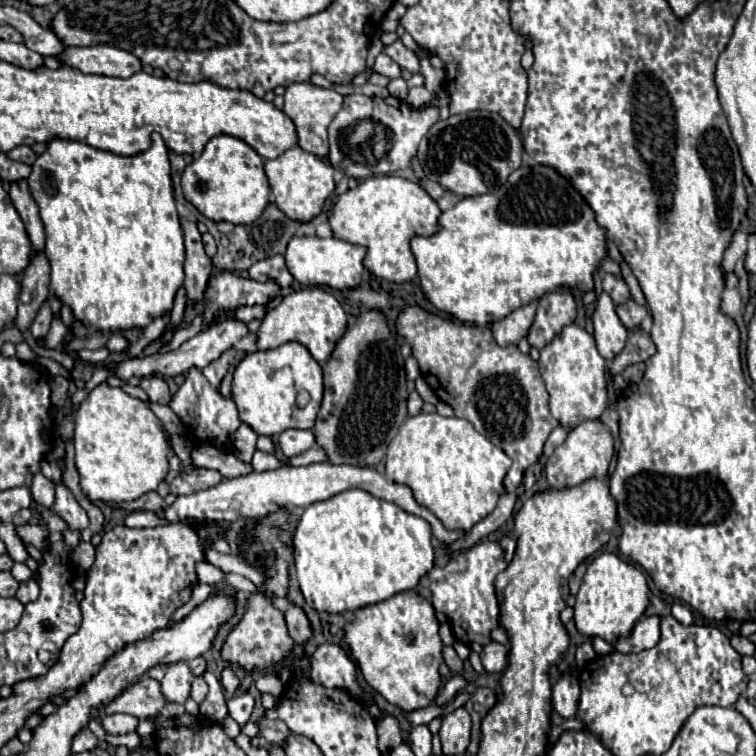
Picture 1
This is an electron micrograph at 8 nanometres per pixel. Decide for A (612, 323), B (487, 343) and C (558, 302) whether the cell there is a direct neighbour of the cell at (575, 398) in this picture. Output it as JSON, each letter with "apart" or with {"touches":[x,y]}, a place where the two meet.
{"A":{"touches":[598,349]},"B":{"touches":[547,393]},"C":{"touches":[557,334]}}

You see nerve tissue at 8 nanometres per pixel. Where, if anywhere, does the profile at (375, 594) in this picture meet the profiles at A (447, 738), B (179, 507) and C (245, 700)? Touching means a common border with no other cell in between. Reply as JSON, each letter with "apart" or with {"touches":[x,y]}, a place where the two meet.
{"A":"apart","B":{"touches":[374,496]},"C":"apart"}

